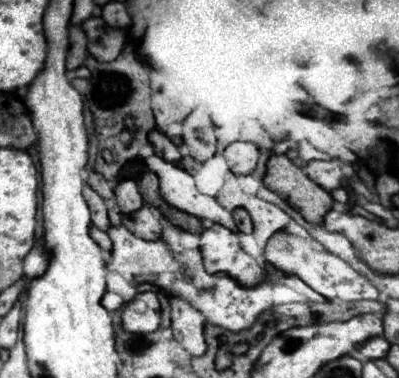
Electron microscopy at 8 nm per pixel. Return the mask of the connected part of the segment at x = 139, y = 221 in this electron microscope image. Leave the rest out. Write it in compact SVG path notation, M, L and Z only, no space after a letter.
M147 206L139 208L139 212L131 212L131 216L121 214L121 220L129 232L133 232L143 240L157 240L161 236L161 224Z

